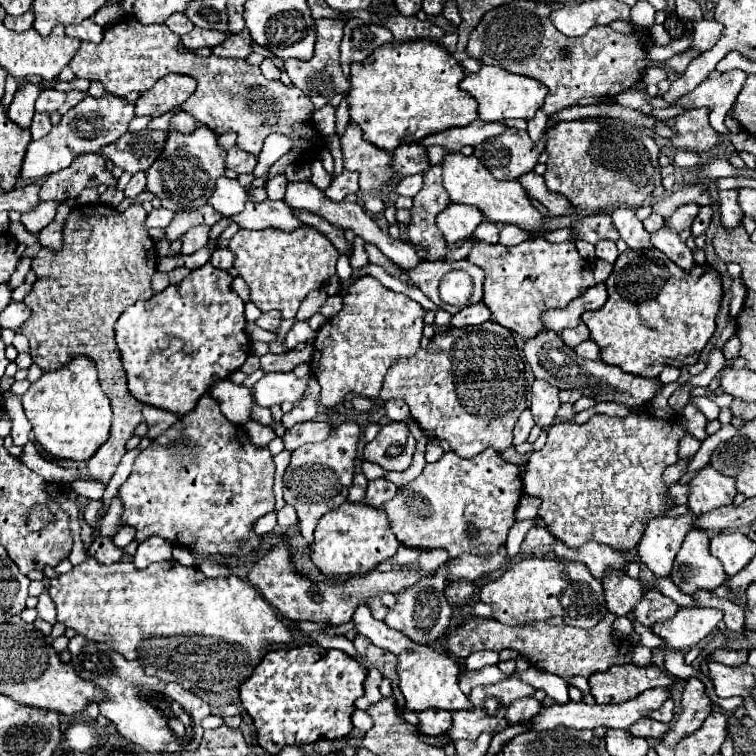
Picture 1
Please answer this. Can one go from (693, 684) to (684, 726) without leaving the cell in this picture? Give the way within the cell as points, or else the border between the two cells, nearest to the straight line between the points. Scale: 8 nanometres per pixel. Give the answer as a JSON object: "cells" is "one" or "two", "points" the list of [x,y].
{"cells":"one","points":[[690,705]]}

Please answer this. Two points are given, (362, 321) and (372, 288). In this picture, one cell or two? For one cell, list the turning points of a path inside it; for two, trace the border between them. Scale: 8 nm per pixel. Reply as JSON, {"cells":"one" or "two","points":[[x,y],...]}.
{"cells":"one","points":[[370,305]]}

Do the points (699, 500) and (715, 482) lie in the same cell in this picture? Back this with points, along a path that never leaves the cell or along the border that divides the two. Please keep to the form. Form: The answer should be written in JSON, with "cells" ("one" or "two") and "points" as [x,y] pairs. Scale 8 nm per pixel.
{"cells":"one","points":[[699,494]]}

